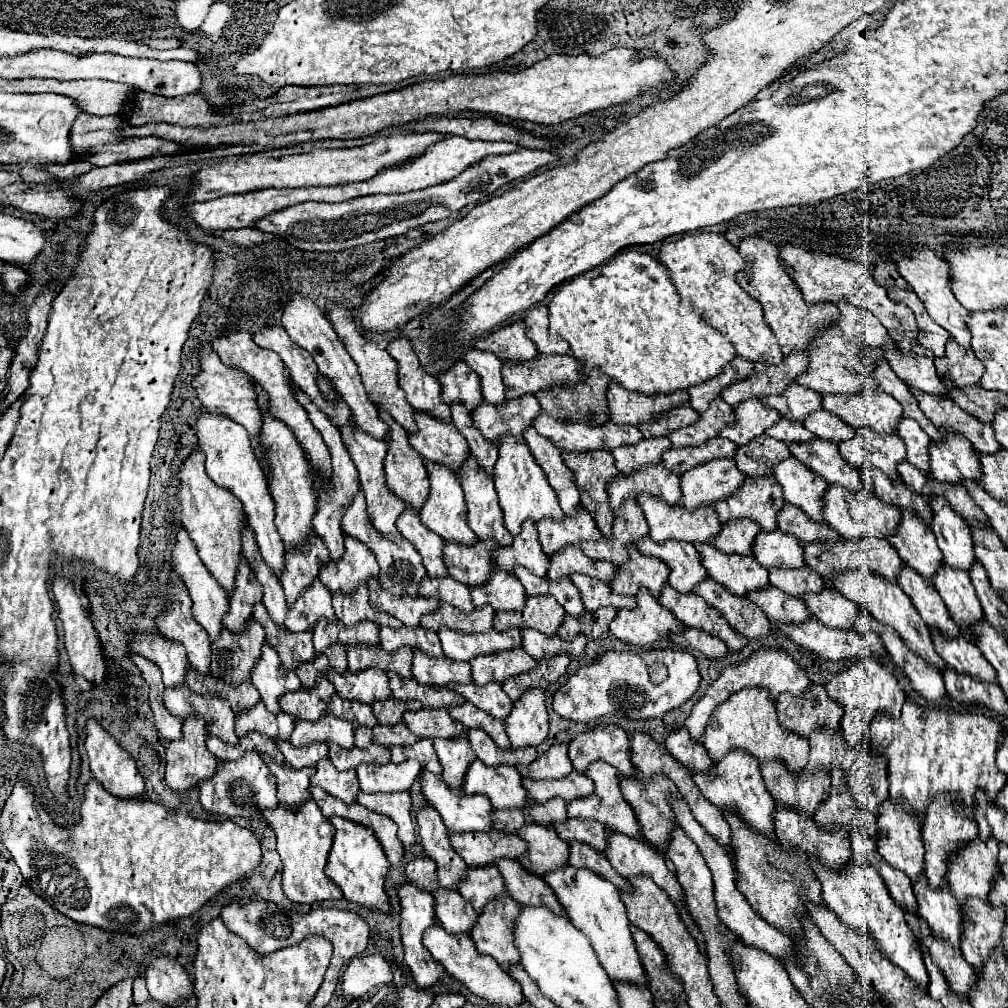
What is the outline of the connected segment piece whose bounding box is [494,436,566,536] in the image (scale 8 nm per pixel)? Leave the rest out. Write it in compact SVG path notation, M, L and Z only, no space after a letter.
M504 436L498 452L500 452L500 458L494 466L496 468L494 470L494 474L496 474L494 482L496 482L496 492L500 498L500 508L504 512L504 524L508 528L508 532L512 536L518 536L524 520L532 520L534 524L538 524L540 520L546 520L546 518L562 522L566 518L566 514L560 508L558 496L550 488L546 474L536 464L528 446L524 442L516 442L512 436Z

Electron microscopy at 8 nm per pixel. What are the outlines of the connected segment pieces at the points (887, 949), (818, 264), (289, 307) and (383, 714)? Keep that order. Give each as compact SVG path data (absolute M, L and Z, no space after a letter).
M850 864L850 868L838 872L838 876L830 876L830 872L820 872L818 880L822 884L822 898L826 900L826 906L836 912L842 924L846 924L852 930L866 930L874 942L876 948L900 970L904 970L920 990L926 992L928 988L928 970L922 960L922 950L918 948L918 940L910 932L902 908L890 900L890 894L884 886L884 880L874 872L874 868Z
M782 246L780 248L780 258L786 262L786 266L792 268L794 280L800 286L802 294L804 294L804 302L808 304L816 304L816 302L848 302L854 304L858 308L870 310L880 322L882 326L888 330L890 334L890 318L894 318L894 308L888 308L888 292L876 284L872 272L860 264L860 262L850 262L850 260L836 260L834 256L826 256L826 254L810 254L808 250L800 248L800 246Z
M294 296L294 300L290 304L286 304L286 312L282 316L282 324L284 324L286 332L288 332L288 336L296 344L300 344L306 352L310 352L310 356L318 364L318 370L322 372L322 376L332 380L336 392L342 392L340 396L350 406L354 424L360 430L364 430L370 436L374 436L376 440L384 440L388 444L390 442L388 426L378 418L378 408L374 408L374 404L370 404L370 400L368 400L368 396L366 396L366 392L362 388L362 382L358 380L358 370L354 368L354 360L346 352L346 348L340 344L340 338L334 332L330 320L322 312L318 312L316 304L310 304L310 300L306 300L304 296Z
M386 700L386 702L374 702L372 710L382 726L394 726L402 722L406 710L420 710L422 706L418 702L400 702L400 700Z

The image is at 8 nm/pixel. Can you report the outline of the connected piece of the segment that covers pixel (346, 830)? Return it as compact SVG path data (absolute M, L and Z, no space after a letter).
M340 816L330 818L330 822L334 824L336 834L334 834L334 844L332 844L332 850L330 850L330 856L328 856L328 864L326 864L328 878L334 884L338 884L338 888L342 890L342 894L348 902L356 902L356 904L366 906L370 910L390 914L392 912L390 898L384 890L384 882L386 882L386 876L388 876L390 862L386 860L384 850L382 850L380 842L376 840L374 832L366 826L354 824L354 822L340 818Z

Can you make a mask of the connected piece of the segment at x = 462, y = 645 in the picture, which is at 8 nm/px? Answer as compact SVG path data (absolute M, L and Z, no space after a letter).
M442 628L438 632L444 654L454 662L468 662L480 654L494 654L502 650L522 648L520 628L512 628L506 632L484 632L484 634L460 634L450 628Z

